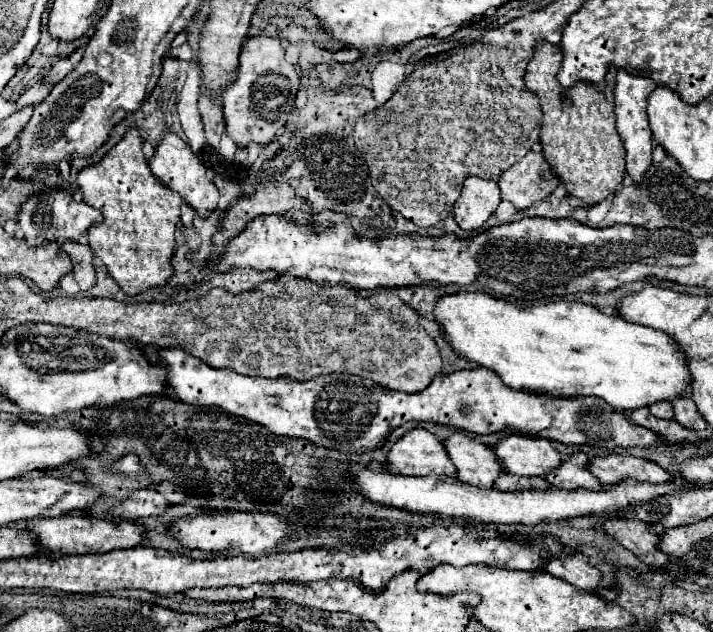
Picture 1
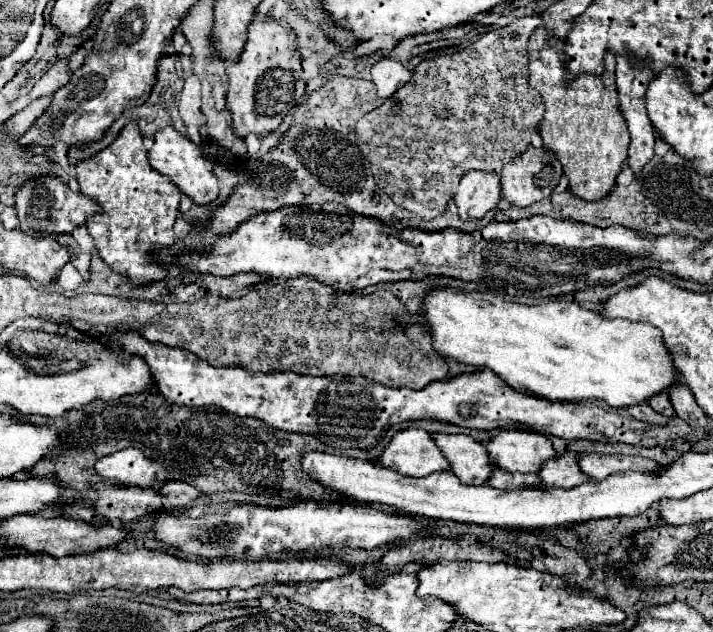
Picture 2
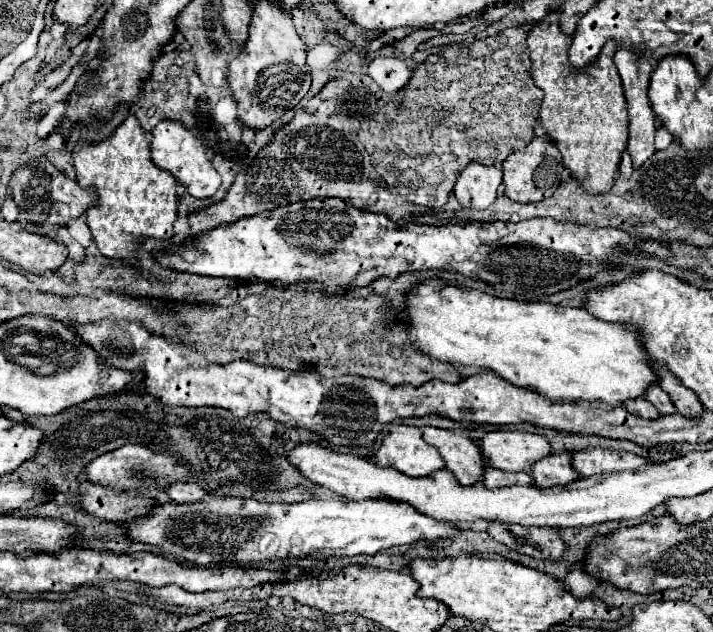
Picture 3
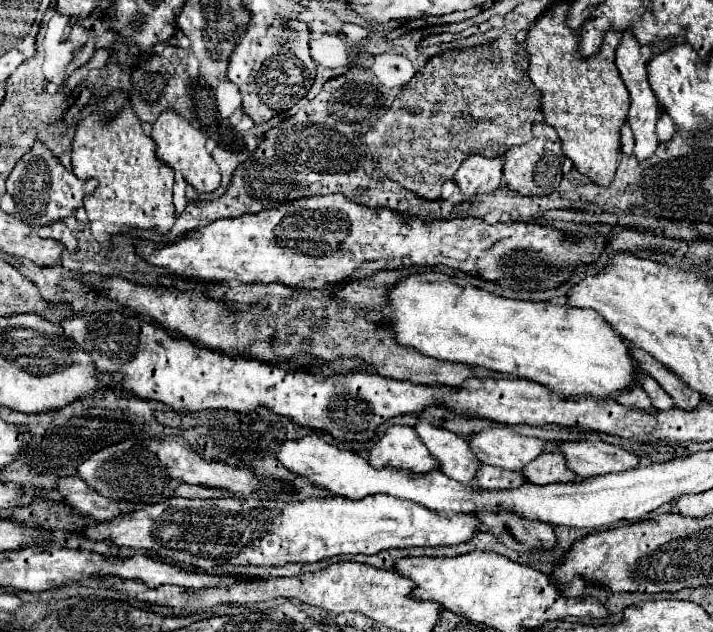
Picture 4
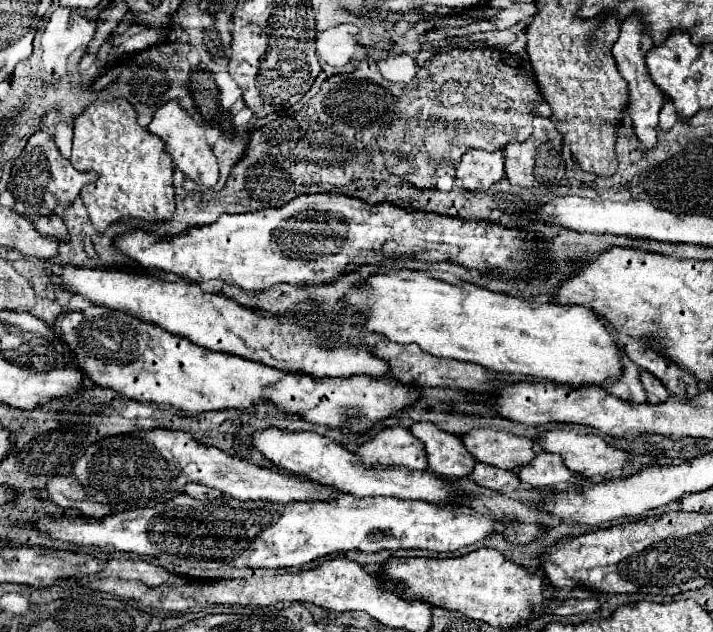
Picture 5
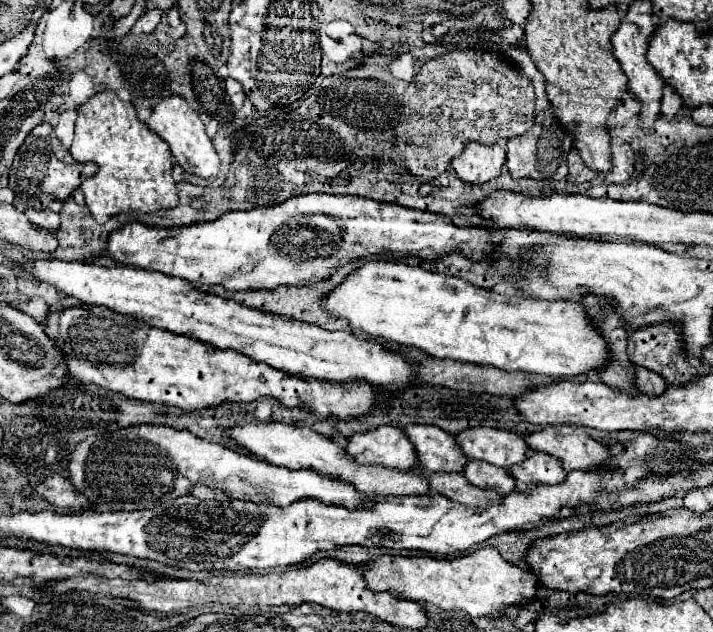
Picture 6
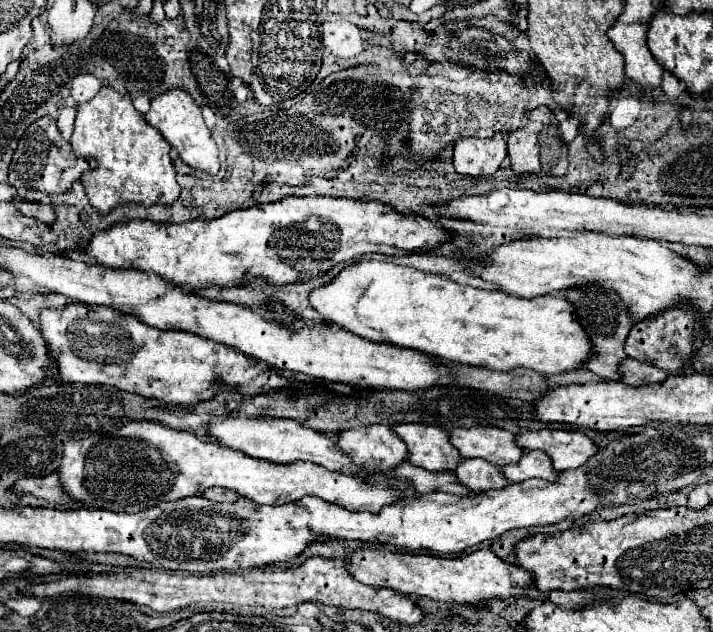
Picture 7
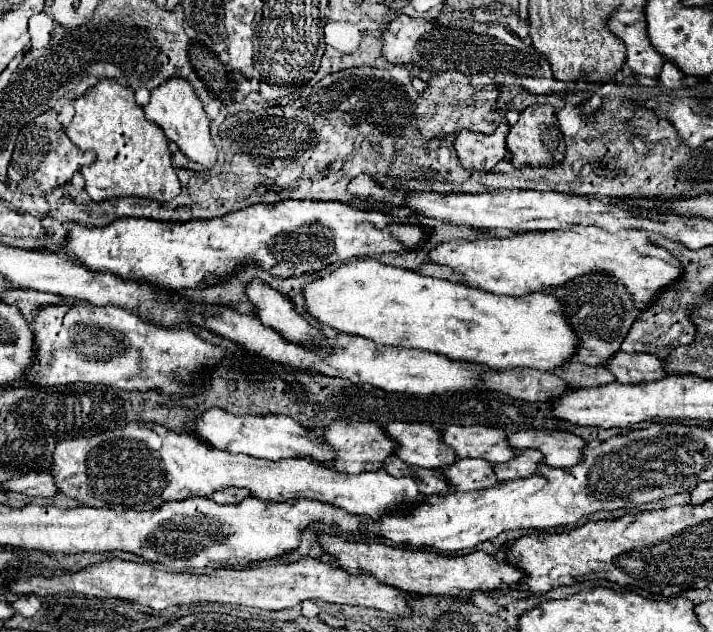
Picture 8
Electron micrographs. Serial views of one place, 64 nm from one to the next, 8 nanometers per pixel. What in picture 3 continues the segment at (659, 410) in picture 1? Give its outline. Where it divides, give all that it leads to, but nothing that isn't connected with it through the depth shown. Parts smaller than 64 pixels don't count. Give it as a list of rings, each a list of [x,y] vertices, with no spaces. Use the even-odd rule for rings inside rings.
[[[652,384],[652,386],[648,388],[646,400],[652,402],[652,404],[660,410],[660,414],[674,414],[674,412],[676,412],[672,400],[670,400],[670,398],[666,396],[666,392],[664,392],[660,386],[656,386],[656,384]]]

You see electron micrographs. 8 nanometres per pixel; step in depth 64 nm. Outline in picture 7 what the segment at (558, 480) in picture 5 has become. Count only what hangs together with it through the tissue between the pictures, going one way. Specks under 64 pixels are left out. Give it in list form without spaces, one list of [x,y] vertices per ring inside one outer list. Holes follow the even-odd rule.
[[[542,450],[526,452],[520,458],[520,462],[504,466],[502,472],[504,472],[506,480],[510,480],[512,484],[524,482],[524,480],[530,480],[530,478],[540,478],[540,480],[546,480],[546,482],[558,480],[558,470],[552,468],[550,456],[544,454]]]

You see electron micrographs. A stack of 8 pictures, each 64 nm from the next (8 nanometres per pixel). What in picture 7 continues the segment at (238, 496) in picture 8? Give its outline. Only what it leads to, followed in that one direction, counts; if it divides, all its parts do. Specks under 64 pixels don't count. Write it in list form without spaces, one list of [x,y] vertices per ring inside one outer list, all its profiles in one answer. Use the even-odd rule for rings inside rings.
[[[210,488],[210,490],[202,492],[202,498],[210,498],[214,502],[228,502],[228,504],[232,504],[232,502],[238,500],[238,496],[234,492],[228,492],[226,488],[224,490],[222,488]]]

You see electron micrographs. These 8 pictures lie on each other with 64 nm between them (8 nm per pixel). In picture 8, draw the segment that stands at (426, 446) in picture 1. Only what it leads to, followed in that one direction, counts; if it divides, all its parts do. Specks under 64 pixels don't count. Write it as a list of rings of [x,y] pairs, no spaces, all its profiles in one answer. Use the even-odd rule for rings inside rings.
[[[336,422],[324,428],[324,440],[338,452],[338,458],[328,468],[334,468],[342,474],[358,474],[358,472],[376,472],[384,468],[384,462],[392,452],[396,452],[398,444],[392,440],[384,428],[376,422]]]

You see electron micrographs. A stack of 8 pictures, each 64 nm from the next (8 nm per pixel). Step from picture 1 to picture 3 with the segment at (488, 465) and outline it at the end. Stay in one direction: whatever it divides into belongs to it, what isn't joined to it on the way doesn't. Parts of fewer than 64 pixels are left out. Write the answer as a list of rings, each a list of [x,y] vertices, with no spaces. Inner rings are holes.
[[[422,428],[424,440],[440,452],[446,460],[446,468],[460,480],[464,486],[472,486],[484,478],[486,462],[480,454],[480,446],[464,434],[440,428]]]

